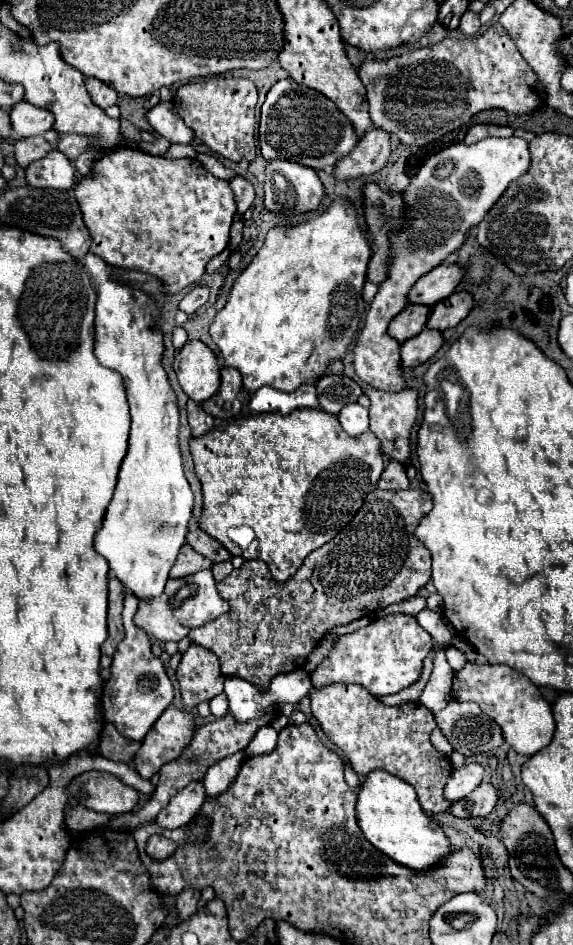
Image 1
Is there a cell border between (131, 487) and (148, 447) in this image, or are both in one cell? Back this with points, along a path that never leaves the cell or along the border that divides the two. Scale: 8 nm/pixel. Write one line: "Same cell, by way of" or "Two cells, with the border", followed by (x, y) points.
Same cell, by way of (153, 473)

